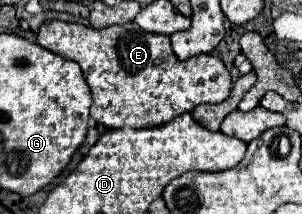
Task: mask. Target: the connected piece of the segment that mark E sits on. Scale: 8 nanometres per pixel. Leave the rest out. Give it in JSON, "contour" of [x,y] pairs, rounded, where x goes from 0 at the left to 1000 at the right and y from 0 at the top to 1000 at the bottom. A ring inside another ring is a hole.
{"contour":[[[172,93],[132,121],[126,206],[219,280],[245,280],[265,299],[278,364],[305,421],[305,505],[298,542],[351,589],[351,598],[510,598],[563,570],[576,542],[609,523],[636,523],[656,486],[722,486],[742,477],[768,421],[768,364],[748,327],[742,290],[702,252],[662,252],[649,271],[596,290],[563,215],[556,168],[470,150],[444,103],[411,121],[358,121],[358,131],[291,131],[272,112],[225,112],[199,93]]]}

